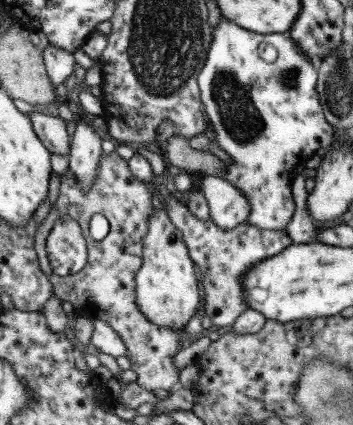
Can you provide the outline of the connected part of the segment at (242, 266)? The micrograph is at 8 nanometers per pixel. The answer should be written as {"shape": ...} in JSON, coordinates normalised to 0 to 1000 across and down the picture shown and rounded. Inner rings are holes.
{"shape":[[[479,456],[473,471],[484,518],[518,546],[530,581],[538,584],[541,607],[564,621],[584,704],[581,736],[598,751],[603,767],[618,774],[666,762],[666,753],[708,727],[705,713],[694,708],[694,685],[688,685],[688,659],[700,640],[722,621],[796,598],[830,574],[830,560],[819,555],[810,539],[748,539],[705,522],[660,539],[629,539],[598,513],[564,515],[552,501],[541,499],[530,480],[513,478],[496,461]]]}

